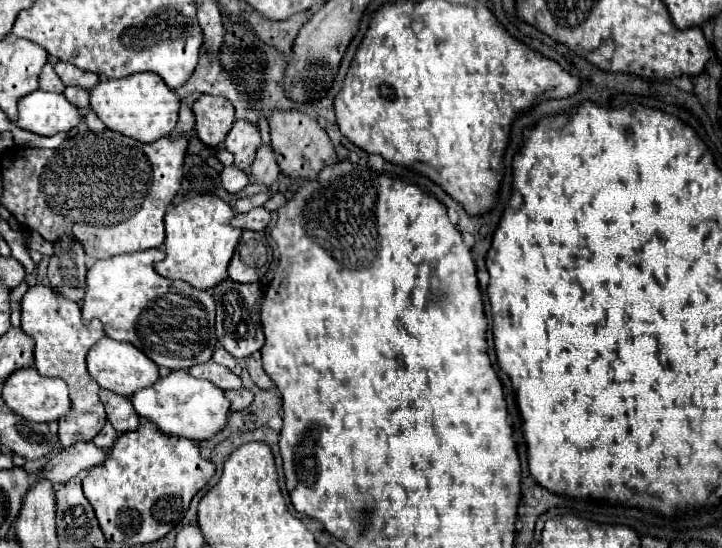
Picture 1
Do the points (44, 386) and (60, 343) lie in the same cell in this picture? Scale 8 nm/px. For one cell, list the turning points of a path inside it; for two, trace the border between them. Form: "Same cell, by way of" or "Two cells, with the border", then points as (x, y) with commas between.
Two cells, with the border (34, 366), (41, 375), (62, 379), (67, 384), (71, 398), (71, 410), (58, 421)

